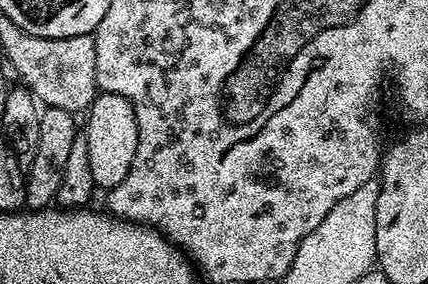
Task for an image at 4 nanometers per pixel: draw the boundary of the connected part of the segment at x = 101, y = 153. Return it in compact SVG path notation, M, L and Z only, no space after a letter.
M104 91L95 95L86 117L84 138L88 145L88 165L92 165L94 186L98 189L118 187L120 181L128 177L132 157L136 157L136 145L138 144L136 113L124 97Z

